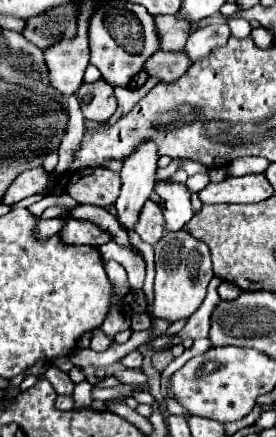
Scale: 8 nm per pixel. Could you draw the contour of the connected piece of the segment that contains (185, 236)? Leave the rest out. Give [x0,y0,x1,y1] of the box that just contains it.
[153,230,213,322]

